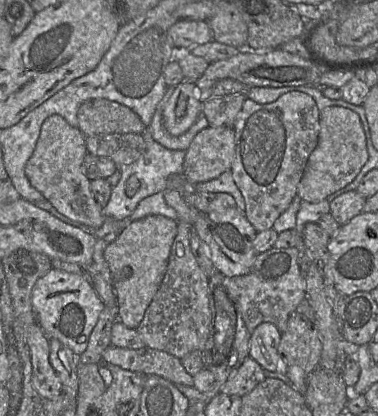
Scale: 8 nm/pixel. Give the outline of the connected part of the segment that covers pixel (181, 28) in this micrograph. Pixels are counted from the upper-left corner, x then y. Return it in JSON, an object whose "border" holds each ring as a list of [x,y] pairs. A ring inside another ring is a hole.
{"border":[[[178,20],[169,30],[175,47],[193,49],[214,40],[207,21]]]}

